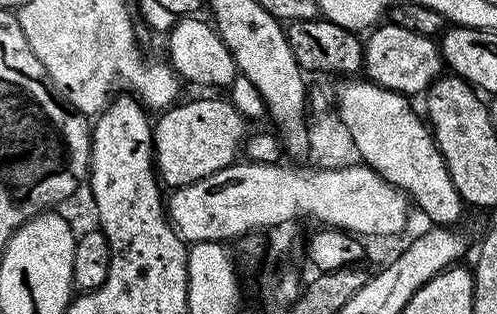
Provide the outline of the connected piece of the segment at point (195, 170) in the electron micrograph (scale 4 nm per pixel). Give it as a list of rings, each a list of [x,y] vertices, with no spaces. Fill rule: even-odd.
[[[229,98],[182,102],[175,102],[173,107],[161,112],[152,127],[156,174],[170,189],[192,185],[230,166],[239,158],[240,148],[248,135],[247,119],[230,104]]]

